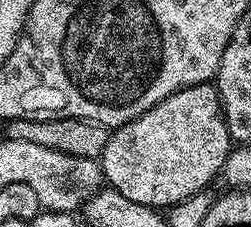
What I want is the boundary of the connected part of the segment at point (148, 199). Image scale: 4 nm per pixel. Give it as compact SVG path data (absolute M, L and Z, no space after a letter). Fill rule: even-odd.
M209 82L180 89L123 127L113 128L108 145L104 145L100 166L105 182L113 190L128 197L128 201L163 209L162 207L170 207L173 203L182 203L185 199L192 198L214 178L217 180L231 150L232 140L226 119L222 116L222 99L218 96L217 86Z

